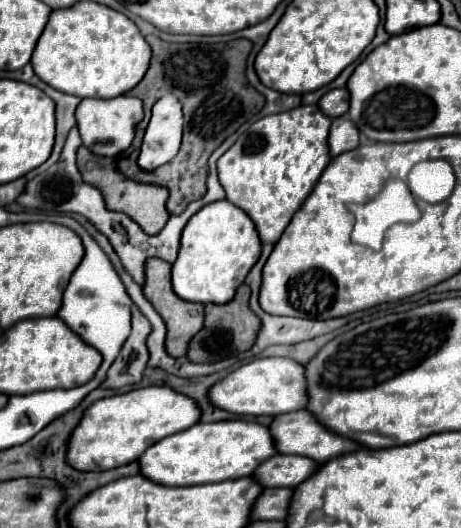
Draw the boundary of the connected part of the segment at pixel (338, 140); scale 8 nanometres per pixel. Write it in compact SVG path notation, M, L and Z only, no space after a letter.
M335 117L329 131L329 151L331 157L337 157L345 151L351 151L359 145L359 129L357 125L347 117Z

